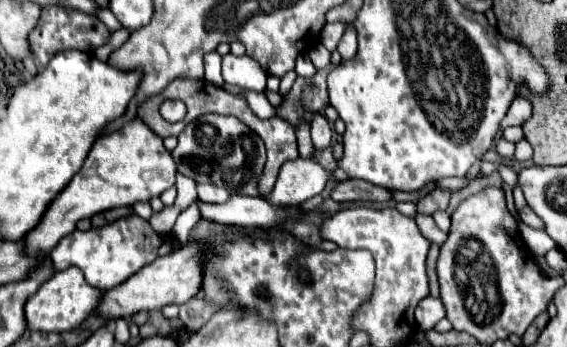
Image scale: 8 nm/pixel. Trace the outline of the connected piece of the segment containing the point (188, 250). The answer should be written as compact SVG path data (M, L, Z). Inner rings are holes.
M187 243L179 251L171 255L159 257L153 263L145 265L137 275L131 275L125 283L113 287L113 291L105 291L95 307L95 315L105 321L115 319L131 319L139 311L161 311L165 305L181 305L197 295L201 287L201 247Z

